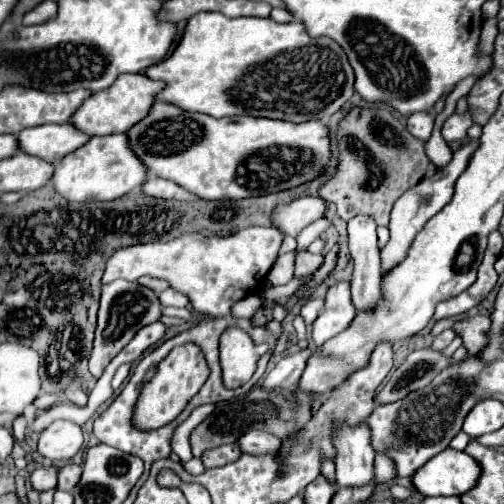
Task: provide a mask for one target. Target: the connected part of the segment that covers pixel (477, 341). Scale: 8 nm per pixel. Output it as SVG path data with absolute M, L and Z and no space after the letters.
M474 316L466 318L454 324L456 334L462 336L464 346L470 356L480 356L488 348L488 338L490 338L490 318L484 316Z

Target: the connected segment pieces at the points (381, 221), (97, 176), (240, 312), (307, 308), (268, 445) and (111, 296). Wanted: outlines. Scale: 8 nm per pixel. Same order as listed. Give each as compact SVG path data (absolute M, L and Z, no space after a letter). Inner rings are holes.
M350 108L338 124L336 140L338 166L334 176L318 188L318 196L336 204L338 216L344 220L366 214L372 216L378 226L388 226L394 202L408 188L436 172L436 166L424 154L422 140L414 140L402 122L386 108Z
M110 134L110 136L94 136L78 150L66 154L60 166L54 168L50 182L54 190L70 202L92 202L92 200L106 202L140 188L142 180L146 180L146 168L142 168L142 162L134 156L134 152L130 152L130 148L126 148L126 136Z
M249 295L248 297L236 302L232 308L232 314L240 318L252 318L254 312L262 305L261 299L256 295ZM255 300L259 305L256 303Z
M310 298L310 300L302 306L300 314L302 314L302 318L304 318L304 322L306 322L308 328L316 322L316 318L320 316L322 310L324 310L324 300L322 300L322 298Z
M250 430L250 432L240 434L238 440L236 440L236 444L246 454L278 452L278 448L280 448L280 440L276 436L270 436L268 432L258 432L258 430Z
M114 280L106 286L102 286L102 298L100 298L100 310L98 310L98 328L94 338L94 348L90 354L90 372L100 378L104 368L110 364L110 360L136 336L136 332L152 322L158 322L162 318L162 302L158 294L142 284L128 282L128 280Z

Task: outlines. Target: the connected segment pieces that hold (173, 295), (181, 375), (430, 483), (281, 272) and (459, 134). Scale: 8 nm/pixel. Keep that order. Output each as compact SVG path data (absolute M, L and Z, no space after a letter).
M172 288L164 290L164 292L160 294L160 298L162 298L164 306L176 306L176 308L186 308L186 306L190 304L190 300L188 300L188 298L184 296L184 294L180 294L178 290L172 290Z
M182 344L182 346L174 348L158 366L156 376L142 388L142 394L136 404L134 424L138 424L138 428L152 430L152 428L172 422L182 412L182 408L188 404L188 400L202 388L208 374L210 374L210 370L208 370L206 360L198 346Z
M446 448L412 474L412 486L422 496L460 496L462 492L470 490L470 486L476 484L478 474L480 474L480 468L478 468L478 464L474 464L474 460L468 454Z
M290 252L276 260L274 268L268 274L272 284L288 284L294 278L294 256L296 256L296 252Z
M466 110L464 114L452 114L444 126L442 126L442 136L444 140L450 144L450 142L456 142L456 140L462 140L466 136L466 130L474 124L474 118L472 118L472 112Z

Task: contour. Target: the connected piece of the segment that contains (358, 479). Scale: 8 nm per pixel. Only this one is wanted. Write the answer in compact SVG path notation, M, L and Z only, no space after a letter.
M366 424L356 428L340 426L336 444L336 480L338 486L360 488L374 484L374 450L370 448L370 430Z

